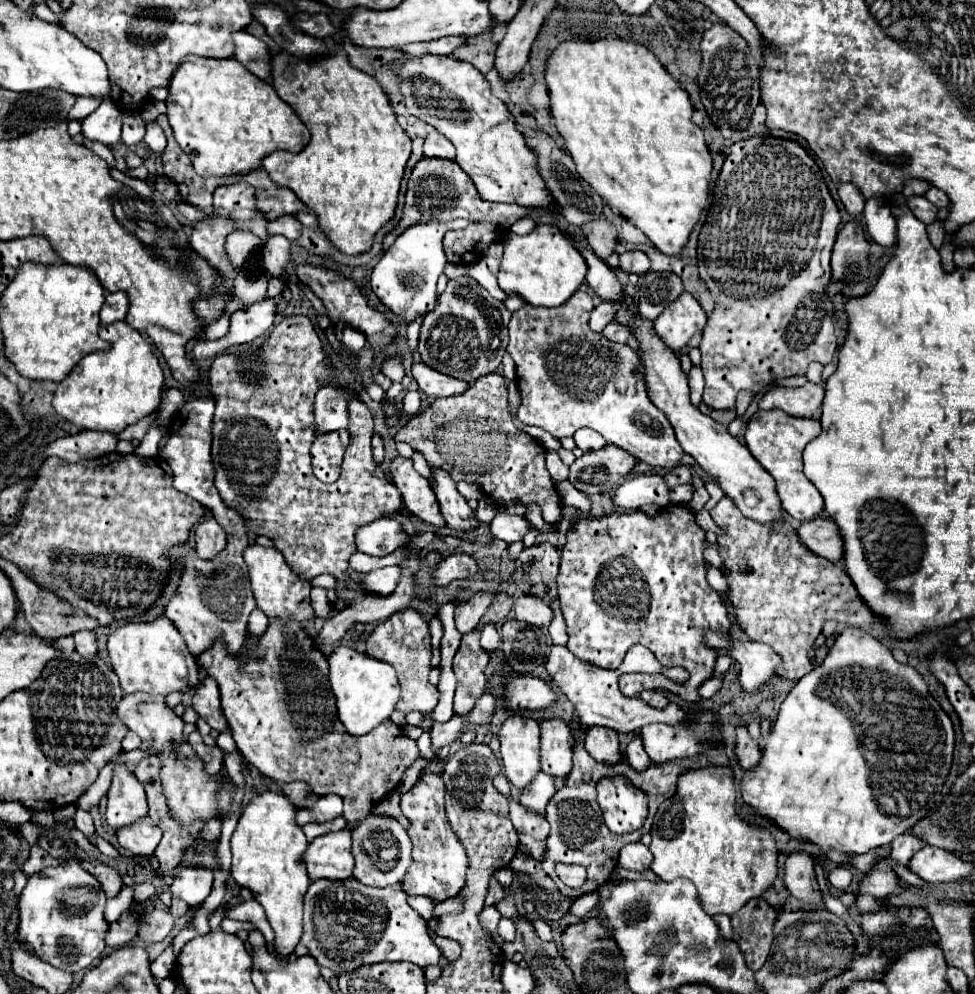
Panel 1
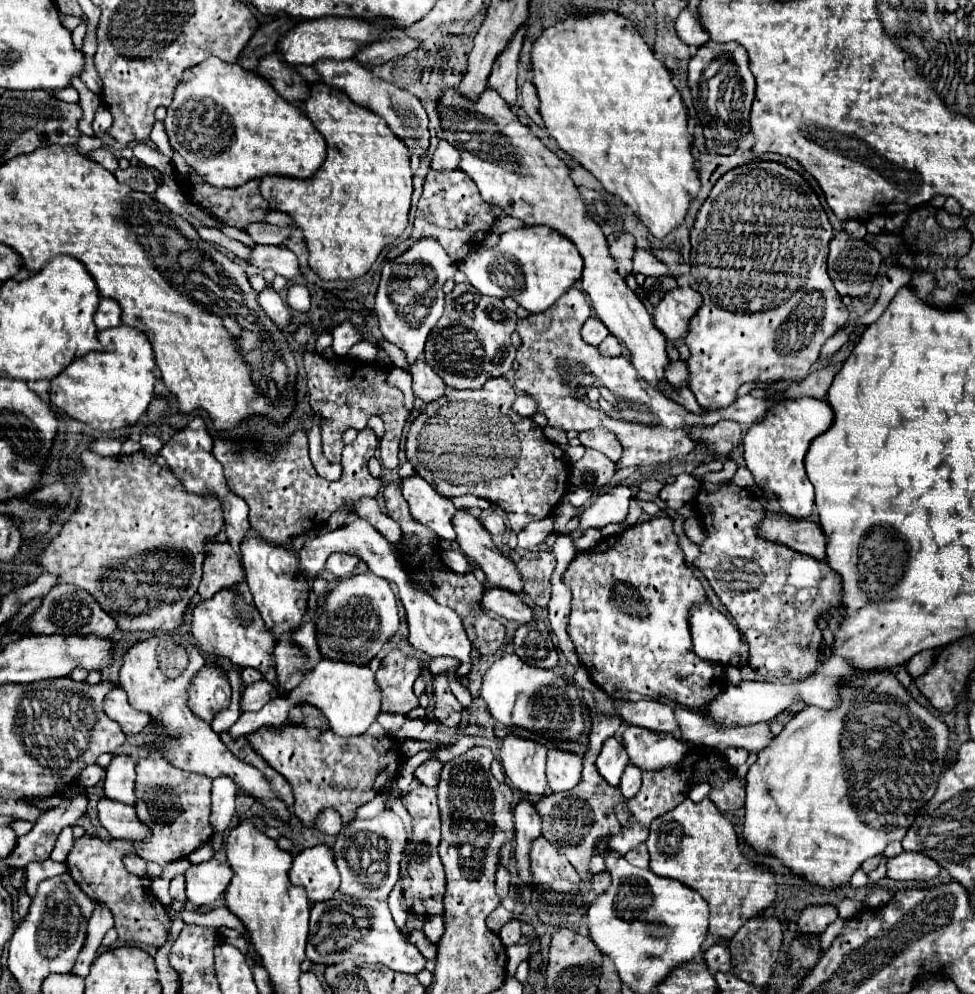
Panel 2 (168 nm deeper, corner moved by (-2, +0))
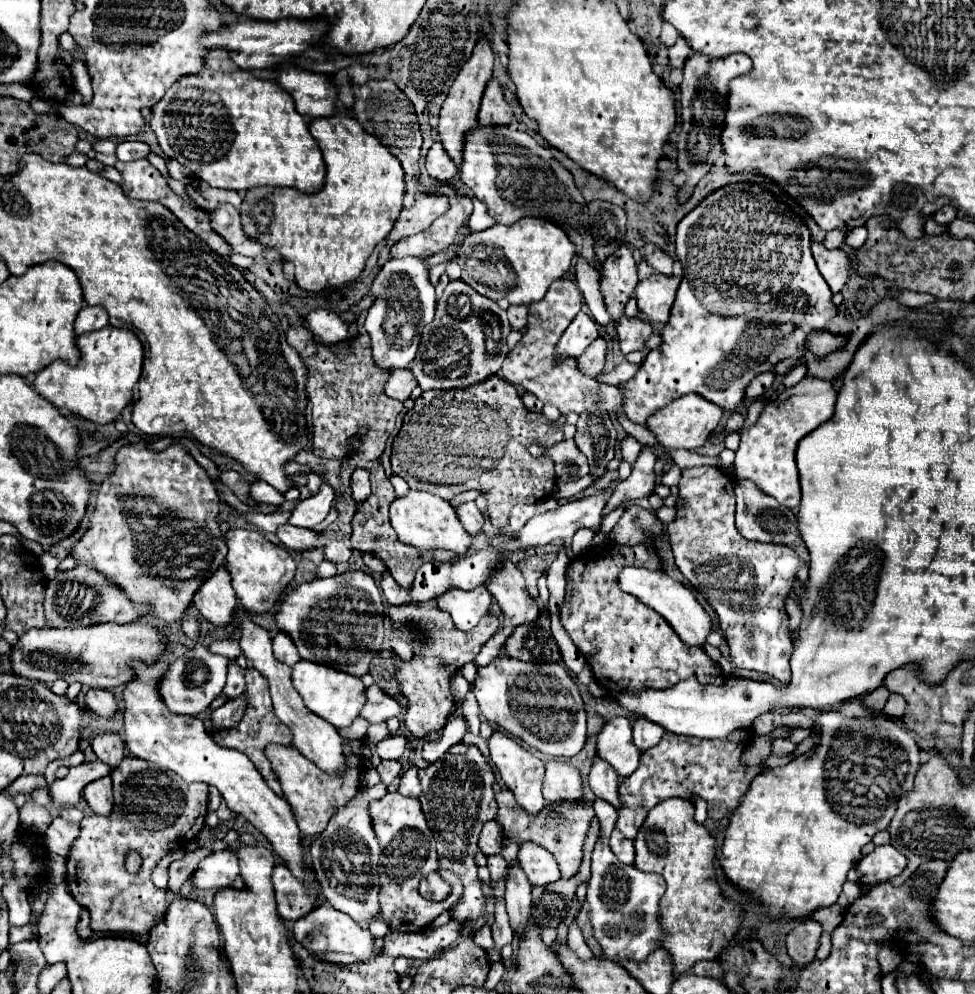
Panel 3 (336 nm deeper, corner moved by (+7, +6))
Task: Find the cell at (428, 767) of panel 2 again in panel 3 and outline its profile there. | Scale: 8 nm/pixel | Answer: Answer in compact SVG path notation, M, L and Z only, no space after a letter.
M410 766L406 772L404 772L404 778L400 778L400 788L398 788L400 794L404 796L414 796L418 798L422 788L420 788L420 778L418 778L418 768L416 766Z

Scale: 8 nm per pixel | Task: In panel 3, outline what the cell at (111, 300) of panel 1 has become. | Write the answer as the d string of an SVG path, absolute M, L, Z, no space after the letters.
M88 304L82 306L82 310L76 318L76 334L100 330L104 326L108 326L108 312L104 312L104 308L88 306Z

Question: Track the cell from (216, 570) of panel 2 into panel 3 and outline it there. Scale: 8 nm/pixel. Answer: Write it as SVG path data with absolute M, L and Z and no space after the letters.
M220 566L196 592L194 606L202 616L218 626L230 624L232 612L236 608L236 594L226 572L226 566Z

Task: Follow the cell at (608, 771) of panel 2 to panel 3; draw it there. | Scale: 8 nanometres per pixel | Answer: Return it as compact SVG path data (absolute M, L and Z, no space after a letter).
M594 756L592 768L590 768L590 788L596 794L596 798L608 800L610 804L614 804L618 808L620 800L618 800L618 776L616 770L606 762L600 760L600 756Z

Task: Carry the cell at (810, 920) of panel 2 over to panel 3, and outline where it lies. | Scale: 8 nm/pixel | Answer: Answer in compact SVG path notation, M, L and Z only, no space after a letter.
M810 916L808 918L800 918L796 922L796 926L788 932L788 936L786 936L788 954L794 958L794 962L798 966L806 966L808 962L814 960L820 934L822 934L820 922L816 922Z

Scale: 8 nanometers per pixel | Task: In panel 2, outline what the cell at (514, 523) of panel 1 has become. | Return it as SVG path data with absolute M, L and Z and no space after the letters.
M487 514L487 516L481 516L481 524L485 526L485 530L489 532L489 534L503 534L505 532L505 522L503 522L503 518L501 516L497 516L497 514Z

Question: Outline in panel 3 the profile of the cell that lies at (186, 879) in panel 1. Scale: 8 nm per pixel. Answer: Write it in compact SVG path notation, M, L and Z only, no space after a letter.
M230 850L212 852L198 864L194 874L190 876L190 882L198 890L210 890L210 888L218 890L230 884L242 888L238 858Z

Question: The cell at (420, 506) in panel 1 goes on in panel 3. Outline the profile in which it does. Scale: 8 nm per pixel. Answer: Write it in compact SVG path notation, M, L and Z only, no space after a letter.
M410 490L406 496L396 498L392 502L390 524L404 544L412 544L422 550L444 548L444 550L452 550L456 554L466 554L466 550L470 548L470 542L472 542L472 538L460 524L456 510L450 506L450 502L442 500L440 496L420 492L420 490Z

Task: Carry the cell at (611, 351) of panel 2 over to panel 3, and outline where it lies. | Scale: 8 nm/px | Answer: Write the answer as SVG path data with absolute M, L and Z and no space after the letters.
M598 336L598 338L586 348L586 352L578 358L578 360L580 360L580 368L582 368L586 374L590 374L590 376L598 374L598 372L604 368L606 350L608 350L608 340L602 338L602 336Z

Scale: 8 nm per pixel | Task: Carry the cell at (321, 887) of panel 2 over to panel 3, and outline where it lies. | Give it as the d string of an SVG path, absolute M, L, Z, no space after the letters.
M284 864L274 866L272 884L276 892L276 904L278 912L284 920L298 920L304 914L308 914L316 906L318 896L318 882L304 884L296 876L292 876L292 870Z

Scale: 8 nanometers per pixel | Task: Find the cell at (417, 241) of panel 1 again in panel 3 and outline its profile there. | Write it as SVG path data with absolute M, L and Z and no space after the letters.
M406 256L388 260L374 278L370 292L376 298L366 314L364 328L372 338L374 362L390 370L408 368L408 364L416 356L422 328L426 320L434 318L432 310L436 310L436 296L434 286L430 282L430 270L426 266L426 258Z

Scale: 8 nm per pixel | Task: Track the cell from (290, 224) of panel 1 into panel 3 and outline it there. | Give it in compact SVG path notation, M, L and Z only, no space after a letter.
M220 204L216 210L210 212L210 222L212 222L212 228L220 232L220 236L228 238L228 242L232 246L238 246L238 244L244 244L248 242L248 236L244 236L242 232L242 222L240 222L240 212L230 206L230 204Z

